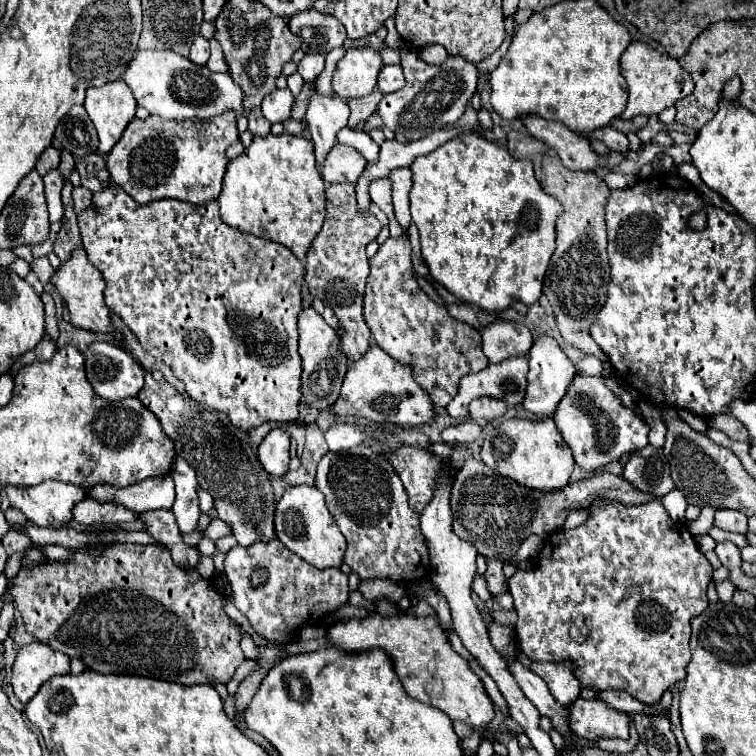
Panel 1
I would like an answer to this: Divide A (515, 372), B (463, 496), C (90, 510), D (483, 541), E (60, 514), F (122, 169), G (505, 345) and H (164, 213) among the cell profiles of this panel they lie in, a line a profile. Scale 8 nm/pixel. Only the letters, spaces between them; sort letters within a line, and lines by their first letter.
A
B D
C
E
F
G
H

